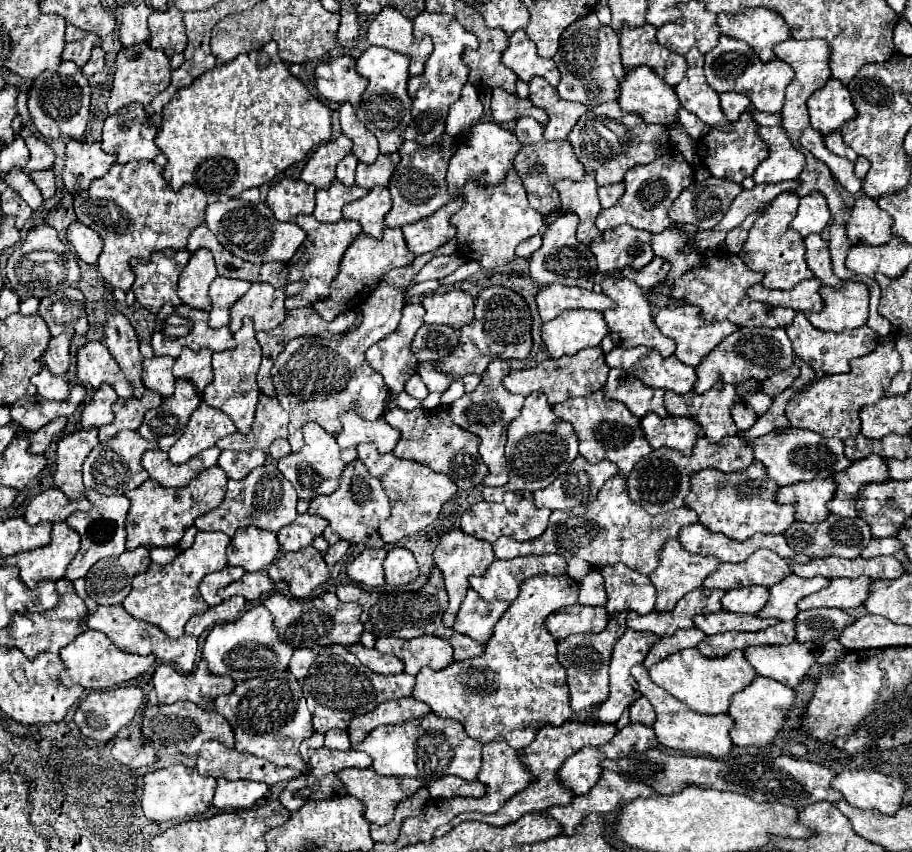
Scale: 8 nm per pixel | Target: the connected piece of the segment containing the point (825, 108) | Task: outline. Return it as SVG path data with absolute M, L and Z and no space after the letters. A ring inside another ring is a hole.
M829 79L823 89L815 91L809 97L807 107L811 127L821 135L839 131L847 119L853 119L857 115L849 89L837 79Z

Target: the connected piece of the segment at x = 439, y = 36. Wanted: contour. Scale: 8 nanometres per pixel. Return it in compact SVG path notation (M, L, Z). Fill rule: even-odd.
M419 13L413 19L413 33L415 35L429 35L435 49L431 57L425 63L425 73L419 77L409 79L409 97L413 101L413 121L409 123L405 131L407 141L417 141L421 145L431 145L437 137L443 135L445 131L445 121L449 115L449 107L461 97L461 89L467 83L469 69L463 63L463 51L465 49L477 49L477 37L469 31L465 31L453 17L449 15L439 15L439 13Z

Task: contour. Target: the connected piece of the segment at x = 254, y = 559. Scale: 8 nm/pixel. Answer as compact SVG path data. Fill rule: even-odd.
M241 527L231 537L227 547L227 563L243 567L245 571L267 569L279 553L277 535L257 527Z

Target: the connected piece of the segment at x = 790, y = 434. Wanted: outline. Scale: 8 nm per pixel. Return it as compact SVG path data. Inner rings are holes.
M775 429L763 437L749 441L751 449L755 451L755 459L761 461L767 469L769 479L777 485L793 485L799 481L813 481L813 479L829 479L835 473L847 469L851 461L845 457L845 445L841 439L827 439L819 433L811 433L807 429Z

